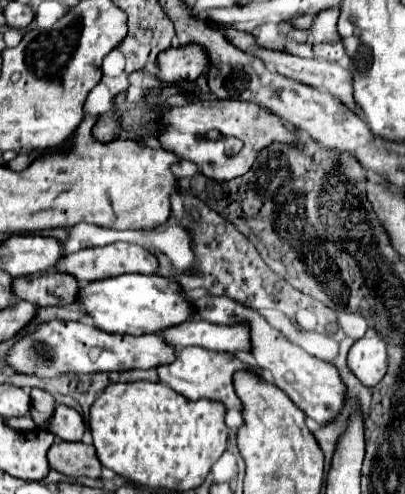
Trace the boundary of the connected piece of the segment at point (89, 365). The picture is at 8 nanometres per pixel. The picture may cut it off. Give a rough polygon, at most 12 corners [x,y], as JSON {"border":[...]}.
{"border":[[89,323],[25,327],[5,355],[23,375],[153,369],[171,363],[161,335]]}

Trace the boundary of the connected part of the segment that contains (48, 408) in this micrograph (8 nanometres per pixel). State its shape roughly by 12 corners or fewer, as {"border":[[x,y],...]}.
{"border":[[31,391],[31,413],[39,429],[47,429],[55,407],[51,393]]}

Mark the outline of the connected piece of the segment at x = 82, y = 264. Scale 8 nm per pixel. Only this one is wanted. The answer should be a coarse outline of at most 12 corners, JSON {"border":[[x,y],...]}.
{"border":[[131,243],[63,255],[53,267],[79,283],[153,275],[157,257]]}

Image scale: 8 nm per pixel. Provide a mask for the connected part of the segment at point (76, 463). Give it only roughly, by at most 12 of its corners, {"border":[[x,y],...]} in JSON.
{"border":[[55,443],[51,469],[69,477],[101,477],[93,445]]}

